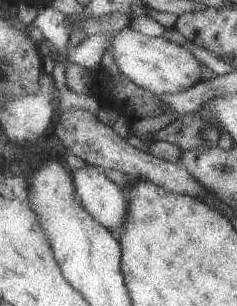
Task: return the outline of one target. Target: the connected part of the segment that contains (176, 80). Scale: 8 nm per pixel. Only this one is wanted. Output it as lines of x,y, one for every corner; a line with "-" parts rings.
131,27
113,32
111,45
106,51
111,51
119,69
139,87
155,95
176,94
197,85
203,79
205,65
189,51
165,37
149,37

